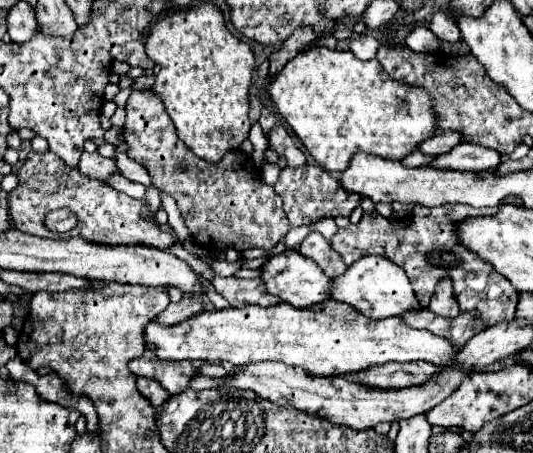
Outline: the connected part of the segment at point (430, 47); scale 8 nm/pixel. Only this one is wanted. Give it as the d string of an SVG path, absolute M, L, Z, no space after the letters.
M415 27L409 35L407 35L407 45L413 51L425 51L425 53L433 53L439 49L439 39L427 29L427 27Z

